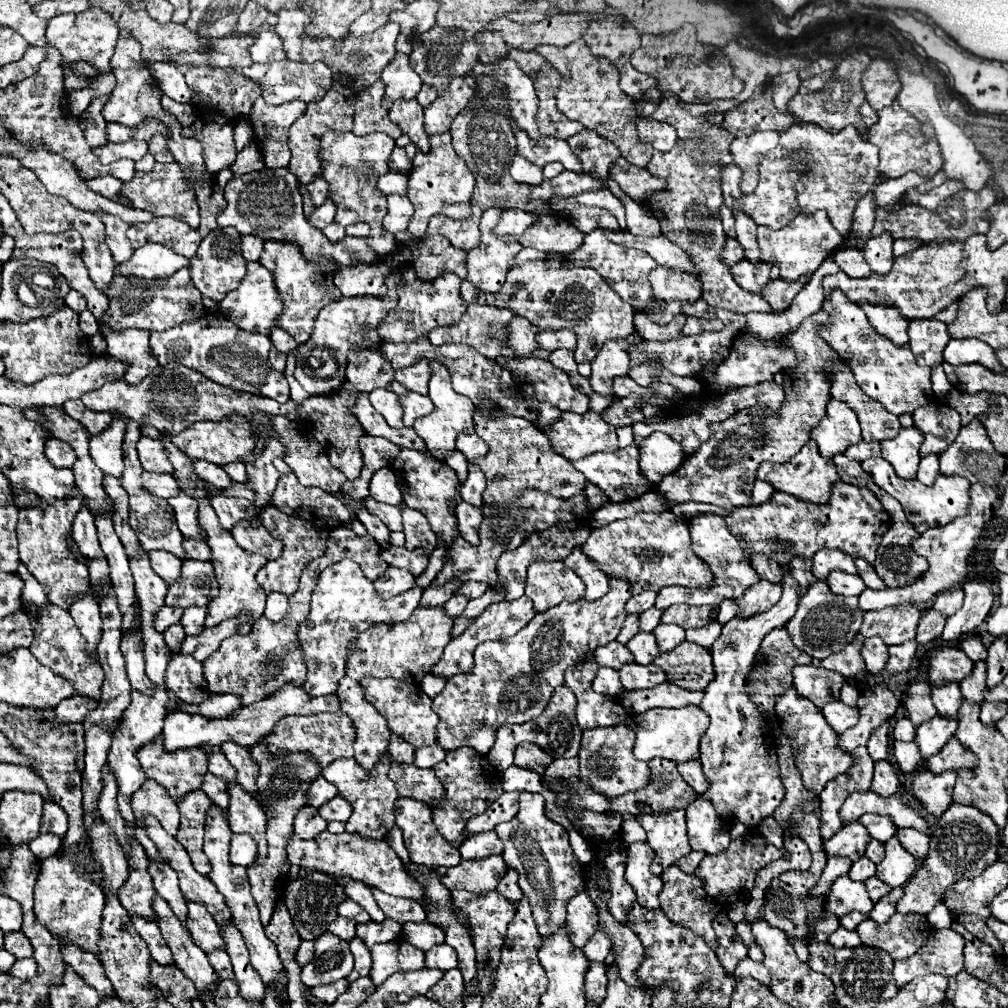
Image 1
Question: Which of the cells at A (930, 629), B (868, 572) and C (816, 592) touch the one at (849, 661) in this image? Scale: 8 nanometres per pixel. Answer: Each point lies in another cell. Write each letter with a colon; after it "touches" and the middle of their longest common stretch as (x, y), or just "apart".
A: apart
B: apart
C: touches (840, 650)

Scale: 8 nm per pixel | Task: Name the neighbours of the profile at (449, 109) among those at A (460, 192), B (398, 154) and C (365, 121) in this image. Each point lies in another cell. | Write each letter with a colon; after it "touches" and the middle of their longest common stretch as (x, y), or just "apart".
A: touches (438, 132)
B: apart
C: apart

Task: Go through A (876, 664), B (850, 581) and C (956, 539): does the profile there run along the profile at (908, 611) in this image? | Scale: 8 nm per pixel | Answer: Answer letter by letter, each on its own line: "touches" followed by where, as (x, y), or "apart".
A: touches (879, 638)
B: apart
C: touches (894, 605)

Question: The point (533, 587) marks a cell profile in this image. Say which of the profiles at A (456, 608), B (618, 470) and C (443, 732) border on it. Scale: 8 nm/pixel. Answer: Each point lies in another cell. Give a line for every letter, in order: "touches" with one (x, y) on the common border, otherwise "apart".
A: apart
B: apart
C: touches (559, 603)

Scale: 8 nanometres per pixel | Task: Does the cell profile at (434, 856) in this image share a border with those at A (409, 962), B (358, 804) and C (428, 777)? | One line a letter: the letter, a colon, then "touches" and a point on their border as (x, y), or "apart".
A: apart
B: touches (393, 811)
C: touches (416, 799)

